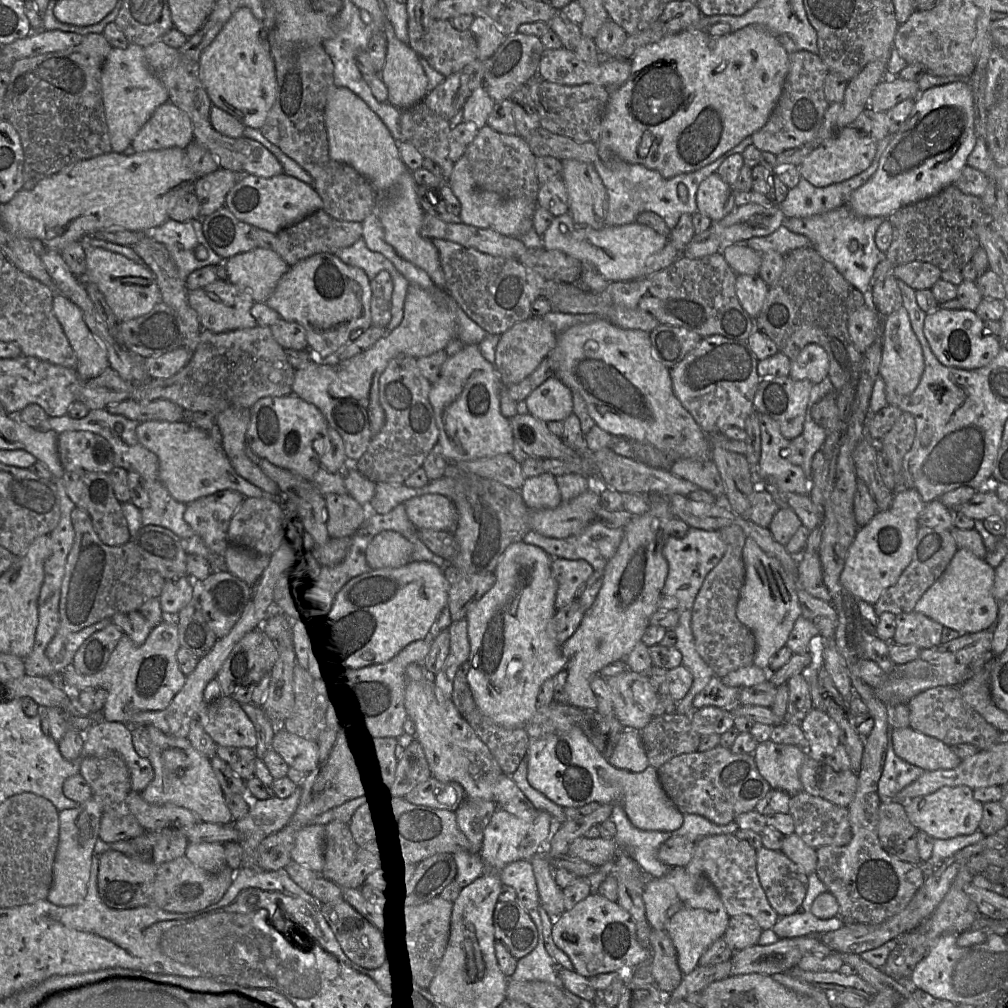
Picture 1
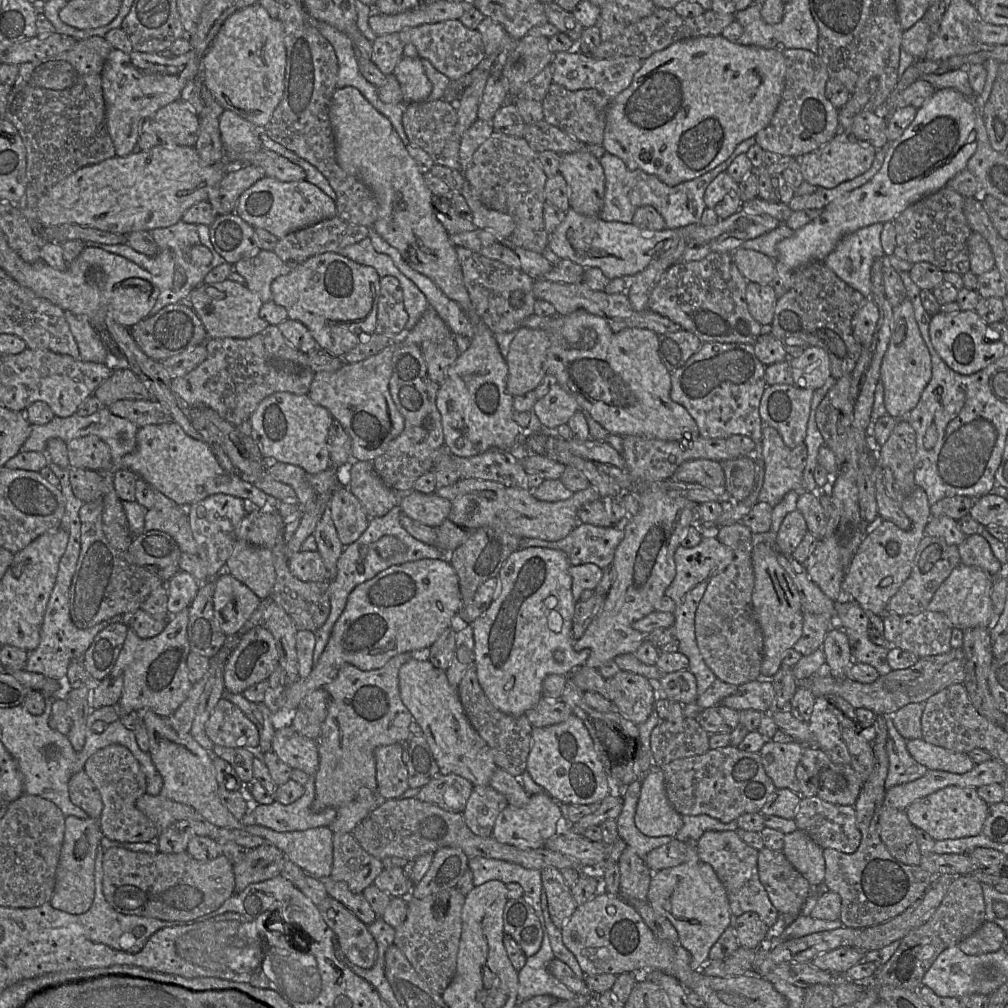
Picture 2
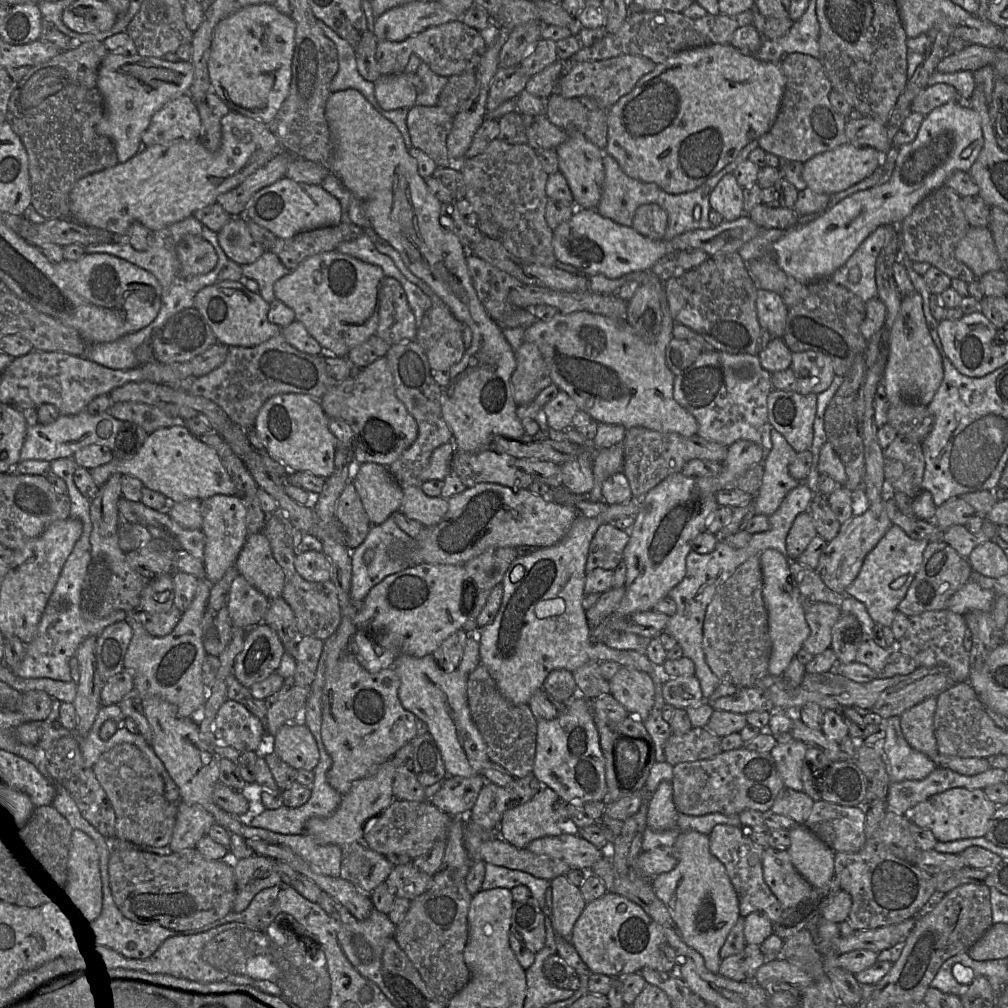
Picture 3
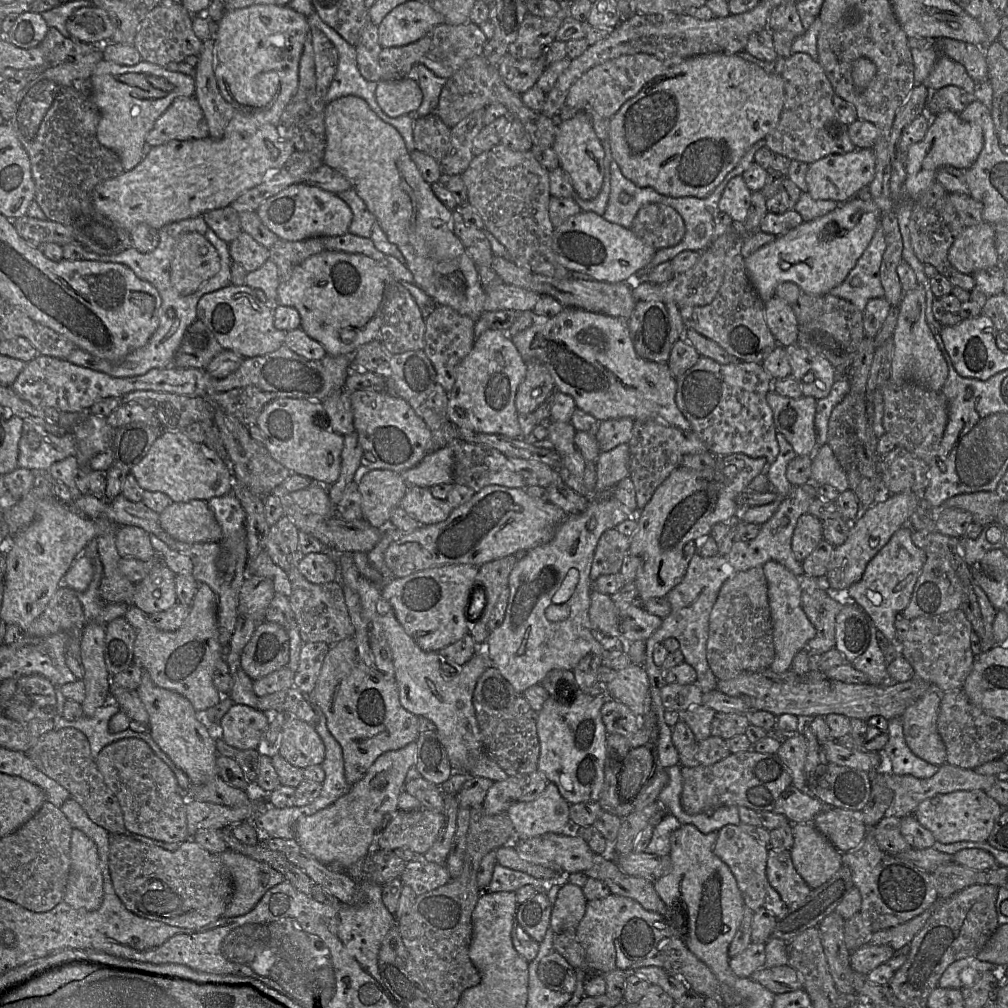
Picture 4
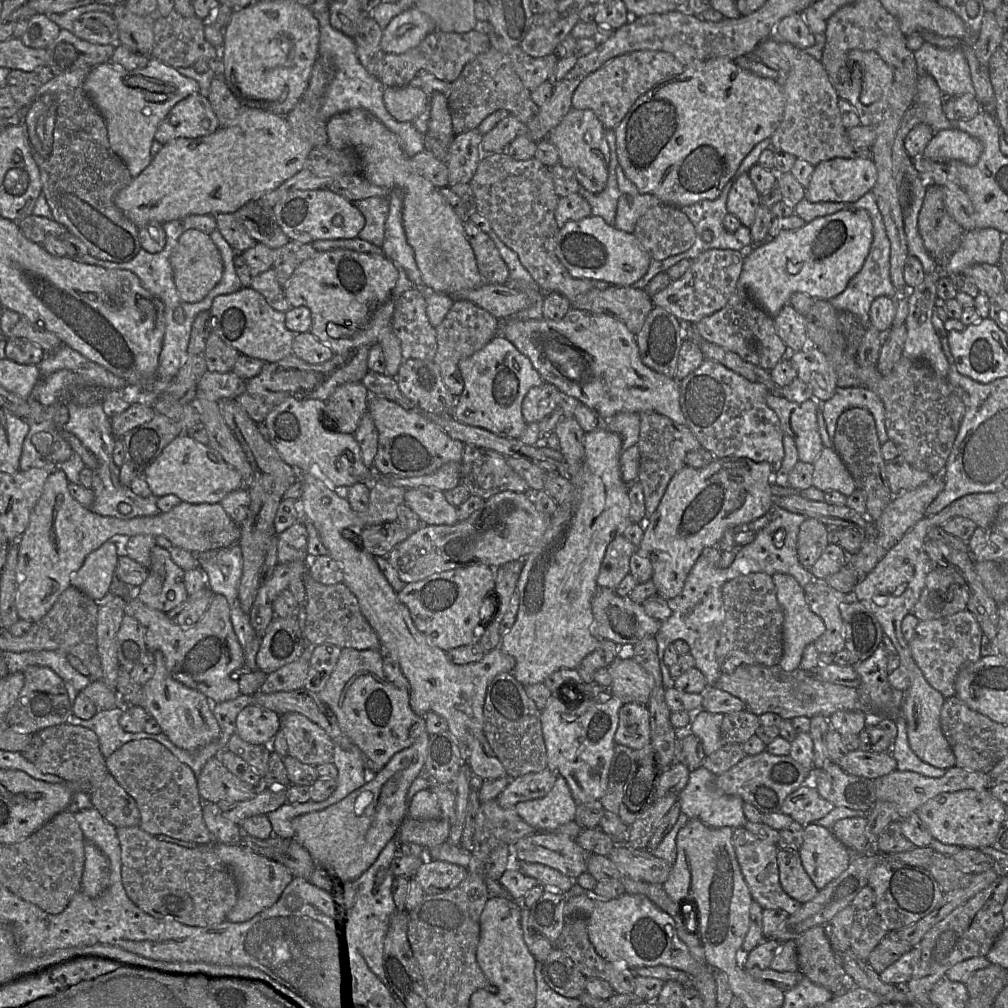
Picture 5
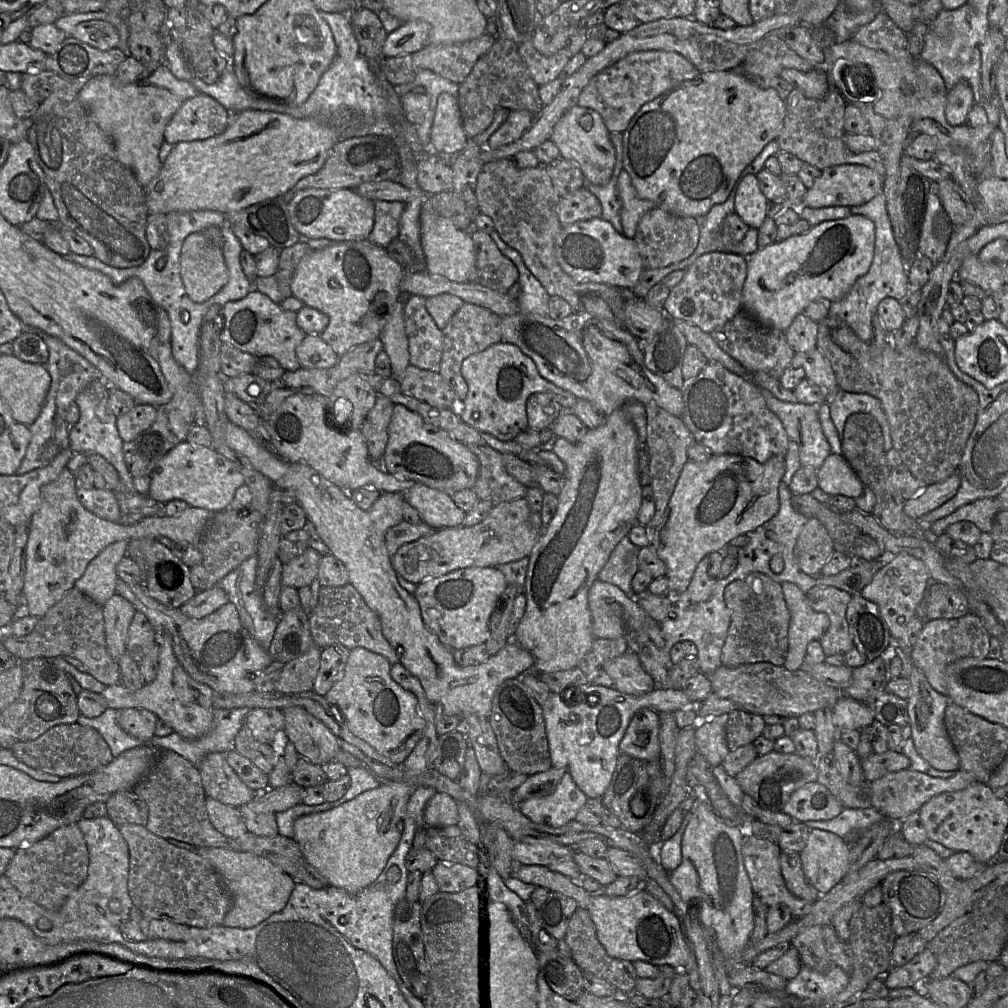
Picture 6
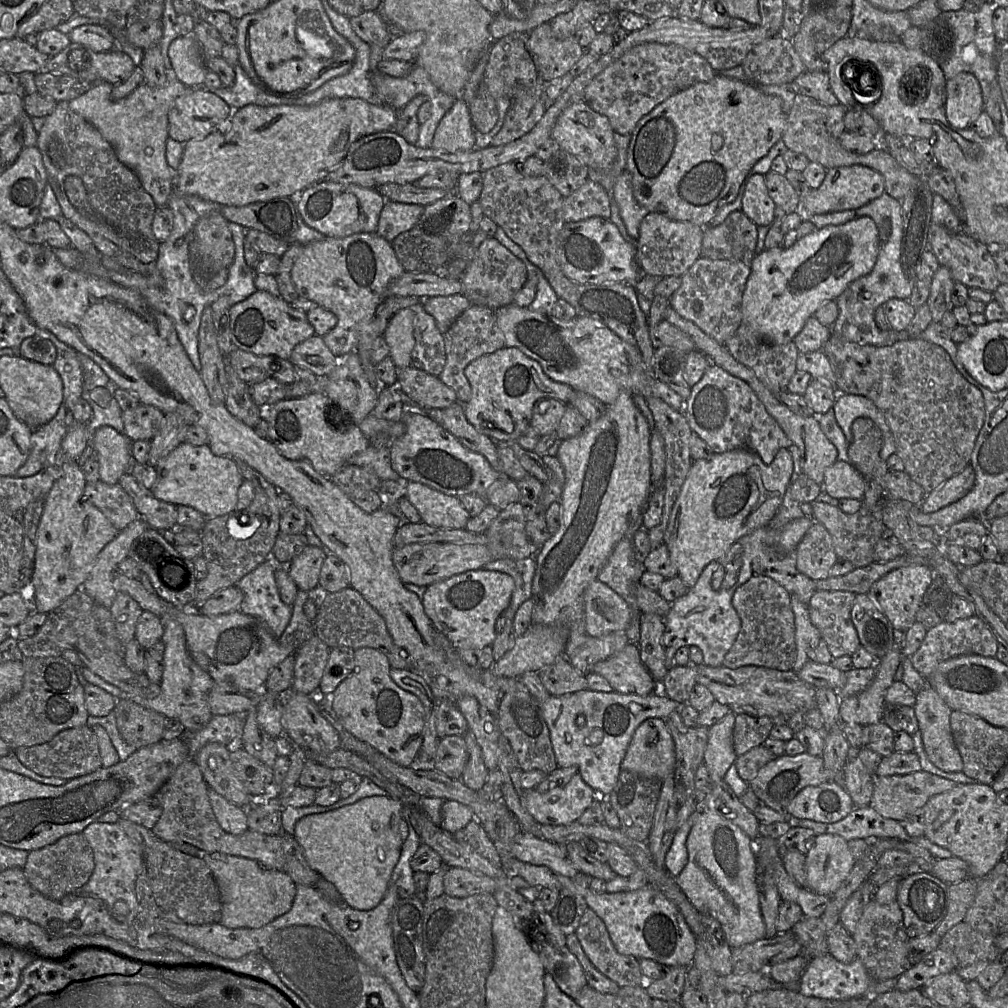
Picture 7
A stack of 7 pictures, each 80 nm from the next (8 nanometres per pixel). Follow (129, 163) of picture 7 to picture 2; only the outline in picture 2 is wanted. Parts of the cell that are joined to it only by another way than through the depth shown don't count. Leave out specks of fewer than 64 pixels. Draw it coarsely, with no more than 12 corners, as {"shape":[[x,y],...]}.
{"shape":[[111,49],[102,70],[116,156],[201,74],[192,49]]}

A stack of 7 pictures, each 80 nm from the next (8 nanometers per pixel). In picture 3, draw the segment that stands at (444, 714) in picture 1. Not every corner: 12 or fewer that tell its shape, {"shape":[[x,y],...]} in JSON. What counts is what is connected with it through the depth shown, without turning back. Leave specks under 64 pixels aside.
{"shape":[[401,654],[402,706],[427,725],[447,774],[491,761],[471,719],[468,674]]}

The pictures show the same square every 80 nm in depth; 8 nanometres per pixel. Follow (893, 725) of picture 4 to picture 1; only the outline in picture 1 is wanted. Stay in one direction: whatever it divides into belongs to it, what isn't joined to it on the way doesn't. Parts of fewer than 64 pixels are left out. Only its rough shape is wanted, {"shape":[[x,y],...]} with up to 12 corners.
{"shape":[[889,708],[888,746],[878,794],[896,795],[925,772],[899,758],[893,749]]}

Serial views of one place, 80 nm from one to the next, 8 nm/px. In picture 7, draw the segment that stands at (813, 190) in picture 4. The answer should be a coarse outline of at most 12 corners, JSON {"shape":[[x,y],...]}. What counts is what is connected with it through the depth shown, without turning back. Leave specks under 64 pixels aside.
{"shape":[[864,166],[828,169],[801,198],[805,216],[856,210],[885,192]]}

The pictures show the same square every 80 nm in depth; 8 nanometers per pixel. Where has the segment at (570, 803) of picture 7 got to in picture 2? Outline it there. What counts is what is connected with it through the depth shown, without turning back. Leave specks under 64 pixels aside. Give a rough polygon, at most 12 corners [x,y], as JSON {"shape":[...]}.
{"shape":[[546,792],[523,807],[508,805],[492,837],[518,849],[538,849],[563,816]]}

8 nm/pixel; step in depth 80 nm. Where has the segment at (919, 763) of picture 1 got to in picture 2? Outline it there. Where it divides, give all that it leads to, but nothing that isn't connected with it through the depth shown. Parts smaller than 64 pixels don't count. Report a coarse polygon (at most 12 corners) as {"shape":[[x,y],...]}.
{"shape":[[907,740],[909,754],[928,770],[964,774],[967,754]]}

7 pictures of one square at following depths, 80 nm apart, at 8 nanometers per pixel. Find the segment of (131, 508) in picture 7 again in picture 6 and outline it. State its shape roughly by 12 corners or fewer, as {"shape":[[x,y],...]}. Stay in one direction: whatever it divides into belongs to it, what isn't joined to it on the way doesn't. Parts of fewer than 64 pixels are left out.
{"shape":[[78,487],[80,503],[96,516],[120,521],[112,490]]}

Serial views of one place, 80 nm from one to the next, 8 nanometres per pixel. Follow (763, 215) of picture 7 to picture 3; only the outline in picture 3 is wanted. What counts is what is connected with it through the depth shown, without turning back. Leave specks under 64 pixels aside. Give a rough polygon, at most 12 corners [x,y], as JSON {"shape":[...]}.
{"shape":[[726,174],[709,196],[725,221],[743,214],[743,188]]}

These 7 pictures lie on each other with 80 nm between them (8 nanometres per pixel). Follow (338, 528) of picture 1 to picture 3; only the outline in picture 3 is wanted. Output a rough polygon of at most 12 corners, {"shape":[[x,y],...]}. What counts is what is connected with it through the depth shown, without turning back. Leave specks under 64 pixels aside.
{"shape":[[353,483],[342,491],[335,516],[347,548],[358,547],[371,522]]}

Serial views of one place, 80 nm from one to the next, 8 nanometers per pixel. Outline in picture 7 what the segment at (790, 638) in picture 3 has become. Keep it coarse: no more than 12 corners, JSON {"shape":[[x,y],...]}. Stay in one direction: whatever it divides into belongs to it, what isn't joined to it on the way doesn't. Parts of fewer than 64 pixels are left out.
{"shape":[[791,596],[797,656],[793,671],[809,660],[821,638],[808,605]]}

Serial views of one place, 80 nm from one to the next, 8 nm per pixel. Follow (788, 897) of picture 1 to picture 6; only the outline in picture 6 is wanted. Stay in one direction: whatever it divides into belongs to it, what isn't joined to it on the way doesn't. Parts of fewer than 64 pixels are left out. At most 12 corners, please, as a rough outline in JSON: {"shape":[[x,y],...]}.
{"shape":[[781,851],[791,893],[810,902],[821,894],[804,873],[800,853]]}

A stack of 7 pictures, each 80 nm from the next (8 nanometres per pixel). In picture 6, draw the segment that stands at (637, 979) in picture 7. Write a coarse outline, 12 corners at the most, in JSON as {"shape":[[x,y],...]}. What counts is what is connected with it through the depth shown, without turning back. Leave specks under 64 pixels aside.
{"shape":[[586,909],[569,920],[564,941],[582,972],[634,992],[633,963],[610,957]]}

